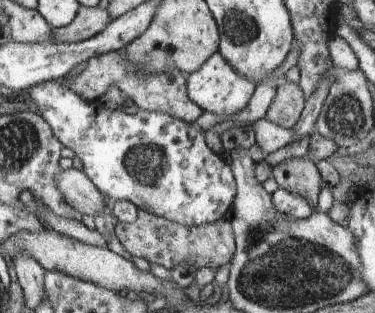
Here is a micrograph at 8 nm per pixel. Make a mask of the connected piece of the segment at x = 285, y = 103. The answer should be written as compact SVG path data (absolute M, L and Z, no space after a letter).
M283 80L277 87L274 100L265 117L272 124L285 129L292 129L300 120L304 105L304 91L300 85Z

